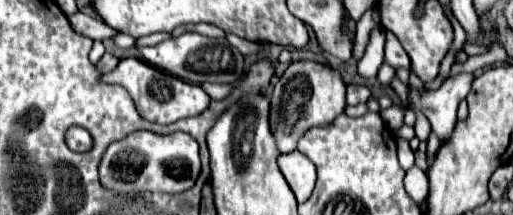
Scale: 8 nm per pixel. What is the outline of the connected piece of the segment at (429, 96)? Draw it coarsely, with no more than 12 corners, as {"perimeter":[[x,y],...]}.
{"perimeter":[[473,75],[439,89],[407,87],[407,107],[423,113],[439,139],[457,123]]}

